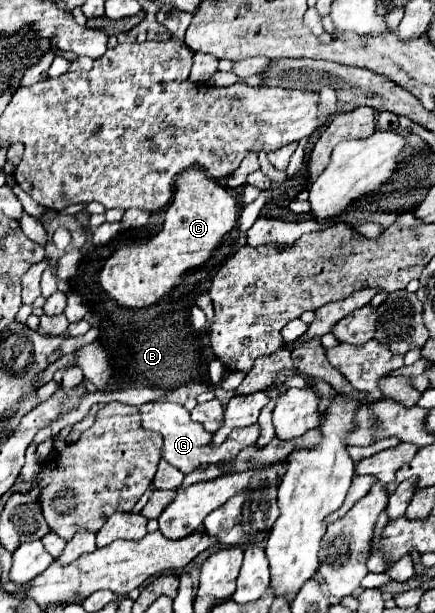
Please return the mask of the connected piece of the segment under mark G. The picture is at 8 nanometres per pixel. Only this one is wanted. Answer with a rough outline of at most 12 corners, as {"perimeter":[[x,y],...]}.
{"perimeter":[[179,403],[141,409],[163,435],[163,459],[183,475],[229,463],[255,445],[259,425],[235,429],[217,447]]}

